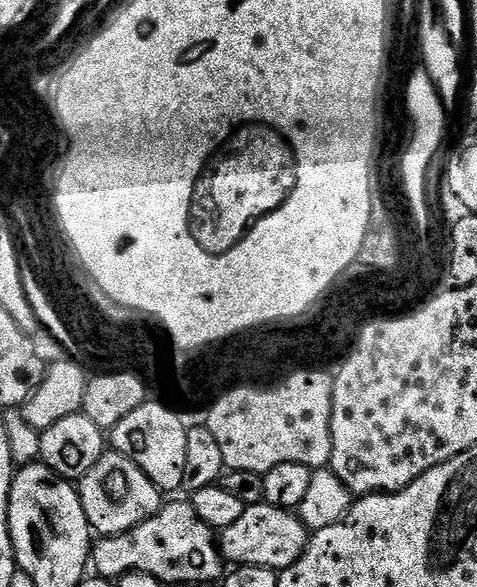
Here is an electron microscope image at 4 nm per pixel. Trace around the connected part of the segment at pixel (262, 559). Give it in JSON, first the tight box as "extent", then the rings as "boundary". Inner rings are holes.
{"extent":[220,504,310,570],"boundary":[[[250,504],[233,525],[220,529],[221,555],[233,566],[267,566],[284,570],[309,547],[310,531],[296,511],[277,508],[274,504]]]}

